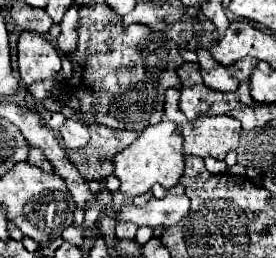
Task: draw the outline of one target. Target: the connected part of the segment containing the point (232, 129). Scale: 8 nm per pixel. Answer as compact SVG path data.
M168 89L164 93L164 117L178 125L178 133L184 137L184 155L198 155L202 159L206 159L206 157L224 159L230 151L238 149L238 139L240 139L240 131L242 131L240 121L236 121L232 117L224 117L224 115L218 115L218 117L204 115L196 121L188 121L178 107L178 97L180 97L178 89Z

